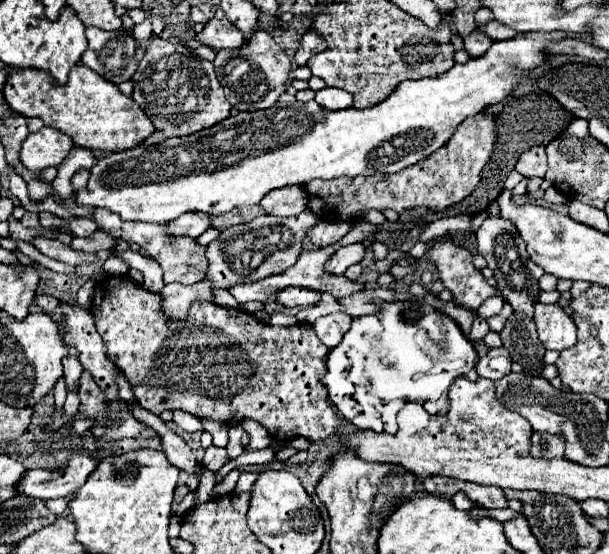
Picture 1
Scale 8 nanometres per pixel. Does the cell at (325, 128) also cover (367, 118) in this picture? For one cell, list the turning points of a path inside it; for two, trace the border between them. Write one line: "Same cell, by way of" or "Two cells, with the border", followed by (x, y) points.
Same cell, by way of (346, 117)

